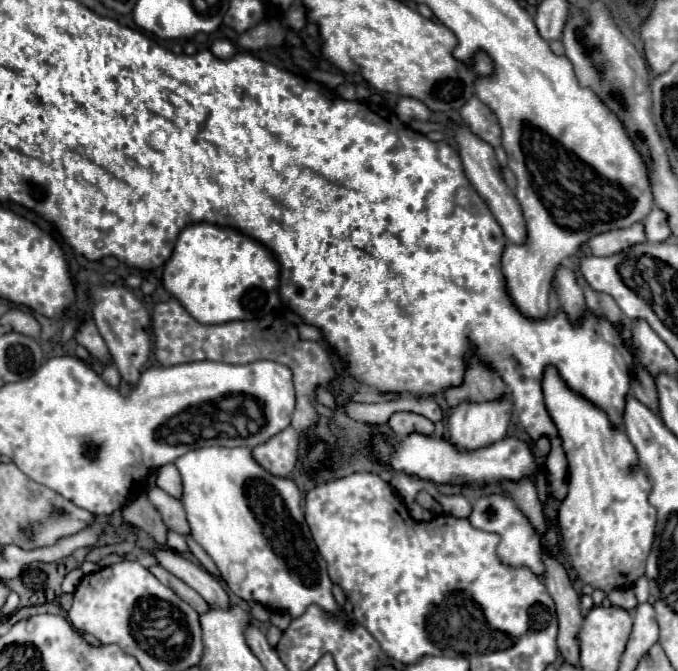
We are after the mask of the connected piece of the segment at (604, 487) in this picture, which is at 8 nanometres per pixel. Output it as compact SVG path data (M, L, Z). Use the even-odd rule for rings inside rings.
M547 366L545 370L543 394L547 410L559 430L563 450L569 460L569 494L559 506L557 522L561 544L571 562L571 568L577 572L577 578L583 584L591 584L593 588L599 588L605 594L609 594L615 588L633 586L645 574L645 560L653 544L657 522L657 510L647 500L651 492L647 472L641 468L637 452L625 436L625 432L621 428L613 428L603 410L599 410L579 394L571 392L563 384L553 366Z

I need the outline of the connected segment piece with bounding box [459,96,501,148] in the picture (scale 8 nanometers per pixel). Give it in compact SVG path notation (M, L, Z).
M473 96L461 110L461 120L485 142L489 142L493 148L501 146L501 126L497 122L497 116L477 98Z

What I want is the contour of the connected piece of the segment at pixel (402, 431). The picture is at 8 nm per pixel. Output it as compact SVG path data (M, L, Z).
M395 412L389 418L389 428L399 436L405 438L413 432L431 436L433 434L433 422L421 414L413 414L413 412Z

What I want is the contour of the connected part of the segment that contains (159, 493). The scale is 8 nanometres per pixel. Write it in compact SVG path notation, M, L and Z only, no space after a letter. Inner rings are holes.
M153 488L149 492L149 500L159 510L159 514L161 514L167 530L177 532L181 536L187 536L189 534L189 524L187 524L185 508L183 508L183 504L179 500L167 496L161 488Z

